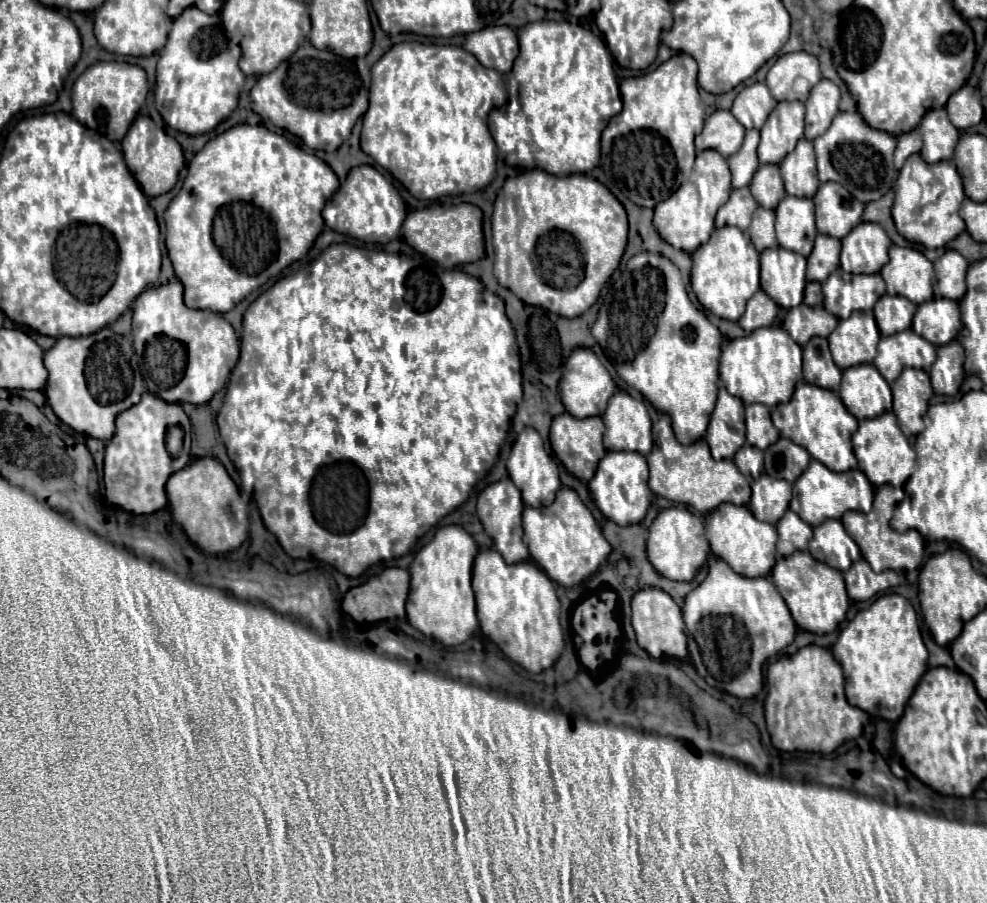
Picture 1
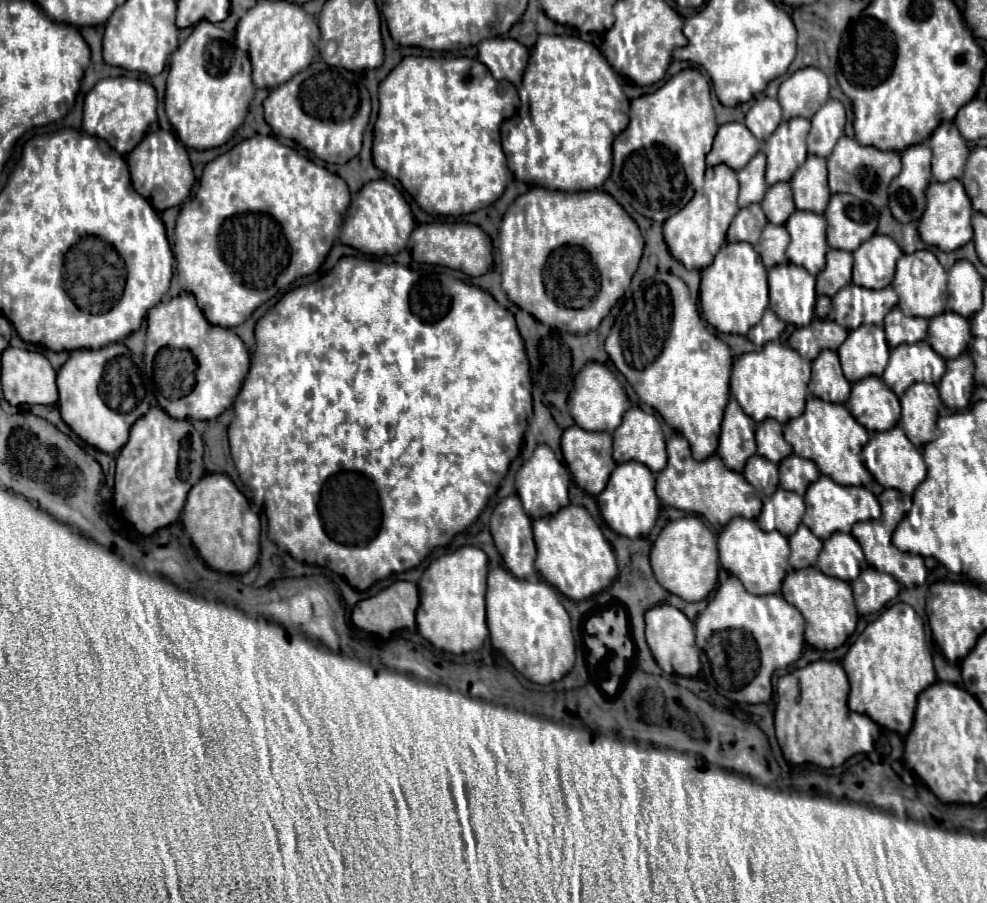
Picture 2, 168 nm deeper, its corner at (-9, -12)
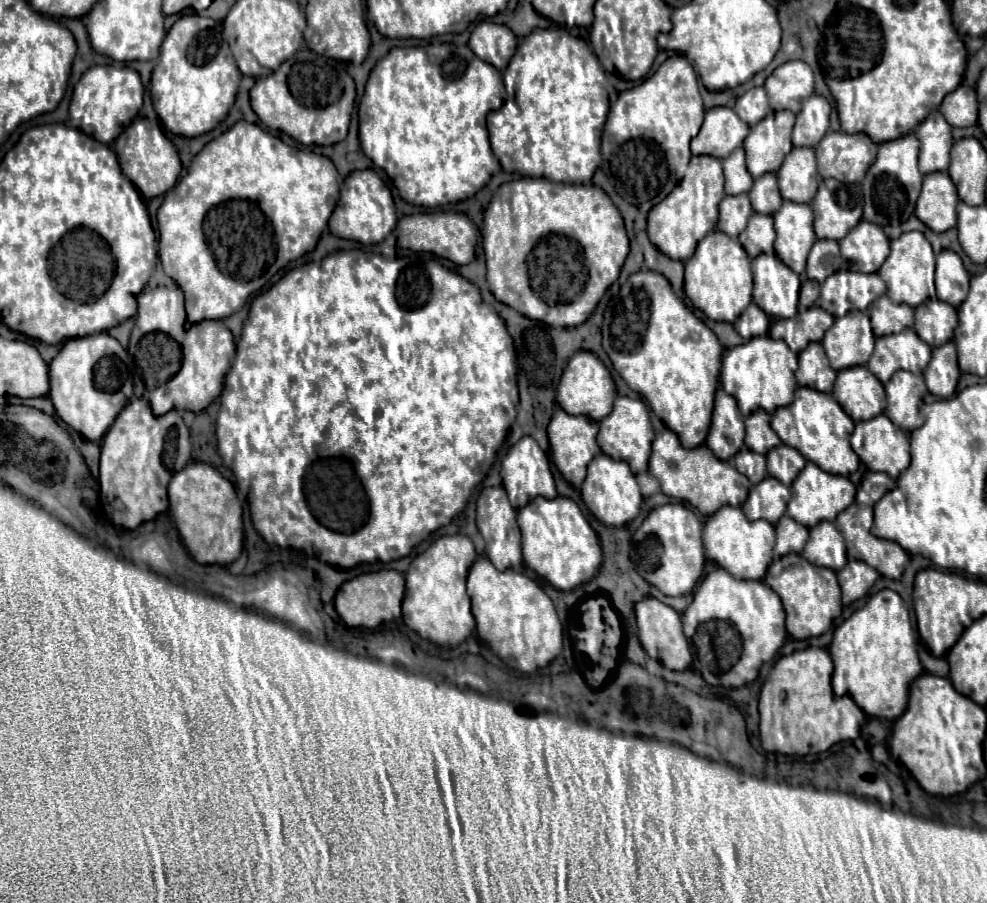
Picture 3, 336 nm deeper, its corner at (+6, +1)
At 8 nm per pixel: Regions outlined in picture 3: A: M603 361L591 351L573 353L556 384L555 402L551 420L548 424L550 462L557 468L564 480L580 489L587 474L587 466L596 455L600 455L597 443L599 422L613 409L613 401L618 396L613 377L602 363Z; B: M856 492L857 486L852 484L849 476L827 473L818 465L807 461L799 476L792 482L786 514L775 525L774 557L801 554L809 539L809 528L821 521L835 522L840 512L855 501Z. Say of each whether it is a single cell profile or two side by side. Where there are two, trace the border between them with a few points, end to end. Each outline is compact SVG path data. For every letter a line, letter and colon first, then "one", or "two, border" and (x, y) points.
A: two, border (556, 407), (558, 406), (571, 414), (583, 414), (598, 422)
B: two, border (785, 514), (797, 521), (808, 528)

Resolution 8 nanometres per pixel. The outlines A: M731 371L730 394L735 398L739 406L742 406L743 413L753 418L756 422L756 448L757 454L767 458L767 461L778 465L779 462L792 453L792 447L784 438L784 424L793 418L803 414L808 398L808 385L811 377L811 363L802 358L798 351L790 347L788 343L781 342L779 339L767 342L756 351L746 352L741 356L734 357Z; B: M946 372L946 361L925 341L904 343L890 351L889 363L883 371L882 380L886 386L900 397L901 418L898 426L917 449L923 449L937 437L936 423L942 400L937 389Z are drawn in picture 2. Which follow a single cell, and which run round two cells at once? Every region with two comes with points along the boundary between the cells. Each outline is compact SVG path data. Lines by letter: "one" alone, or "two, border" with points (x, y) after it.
A: two, border (756, 423), (770, 417), (783, 425)
B: two, border (936, 385), (934, 383), (917, 381), (899, 396)

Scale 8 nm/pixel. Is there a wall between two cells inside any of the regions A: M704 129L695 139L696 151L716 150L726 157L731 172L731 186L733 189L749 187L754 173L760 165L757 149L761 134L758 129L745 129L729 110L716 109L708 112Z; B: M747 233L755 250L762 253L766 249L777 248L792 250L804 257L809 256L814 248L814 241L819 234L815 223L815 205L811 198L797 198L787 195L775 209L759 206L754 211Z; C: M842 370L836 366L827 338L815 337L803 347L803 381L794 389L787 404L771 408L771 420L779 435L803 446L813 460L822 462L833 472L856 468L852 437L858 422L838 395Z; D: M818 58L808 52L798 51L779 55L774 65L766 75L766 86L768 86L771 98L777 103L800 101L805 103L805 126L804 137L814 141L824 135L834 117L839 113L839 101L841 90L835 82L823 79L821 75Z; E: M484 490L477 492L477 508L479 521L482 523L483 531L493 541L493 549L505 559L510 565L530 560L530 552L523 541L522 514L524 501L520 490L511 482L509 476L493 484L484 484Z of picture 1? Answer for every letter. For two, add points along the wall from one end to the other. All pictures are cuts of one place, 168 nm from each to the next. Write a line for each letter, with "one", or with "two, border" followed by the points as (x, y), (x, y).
A: two, border (746, 129), (741, 145), (727, 159)
B: two, border (775, 209), (774, 233), (778, 244)
C: two, border (804, 381), (822, 388), (831, 389), (836, 393)
D: two, border (822, 79), (809, 91), (804, 100), (805, 102)
E: one

